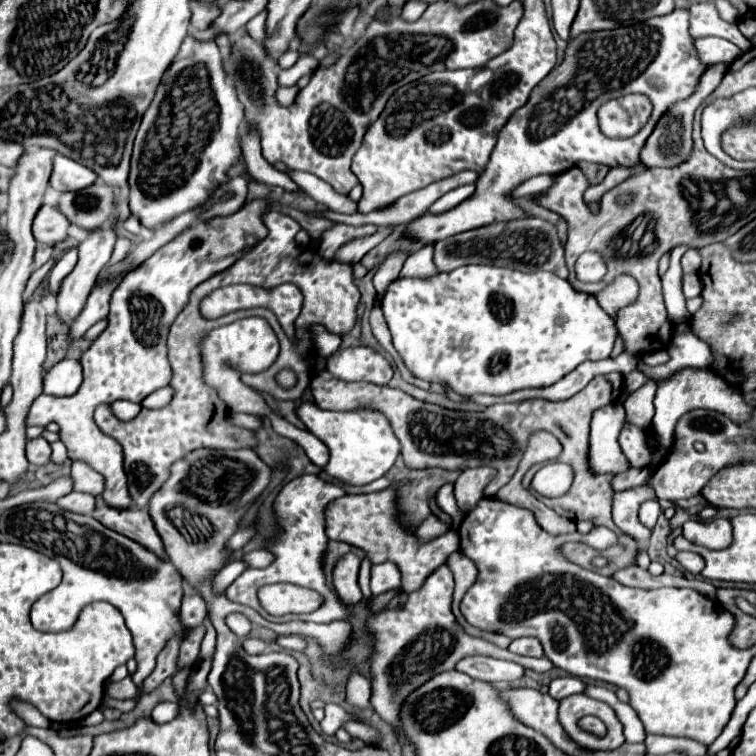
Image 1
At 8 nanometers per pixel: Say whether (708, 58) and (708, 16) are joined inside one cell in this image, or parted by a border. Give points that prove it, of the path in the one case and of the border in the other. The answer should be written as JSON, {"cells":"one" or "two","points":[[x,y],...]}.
{"cells":"two","points":[[695,40],[705,36],[718,36],[724,38],[725,40],[729,40],[729,42],[732,42],[733,44],[736,44],[740,48],[741,52]]}

